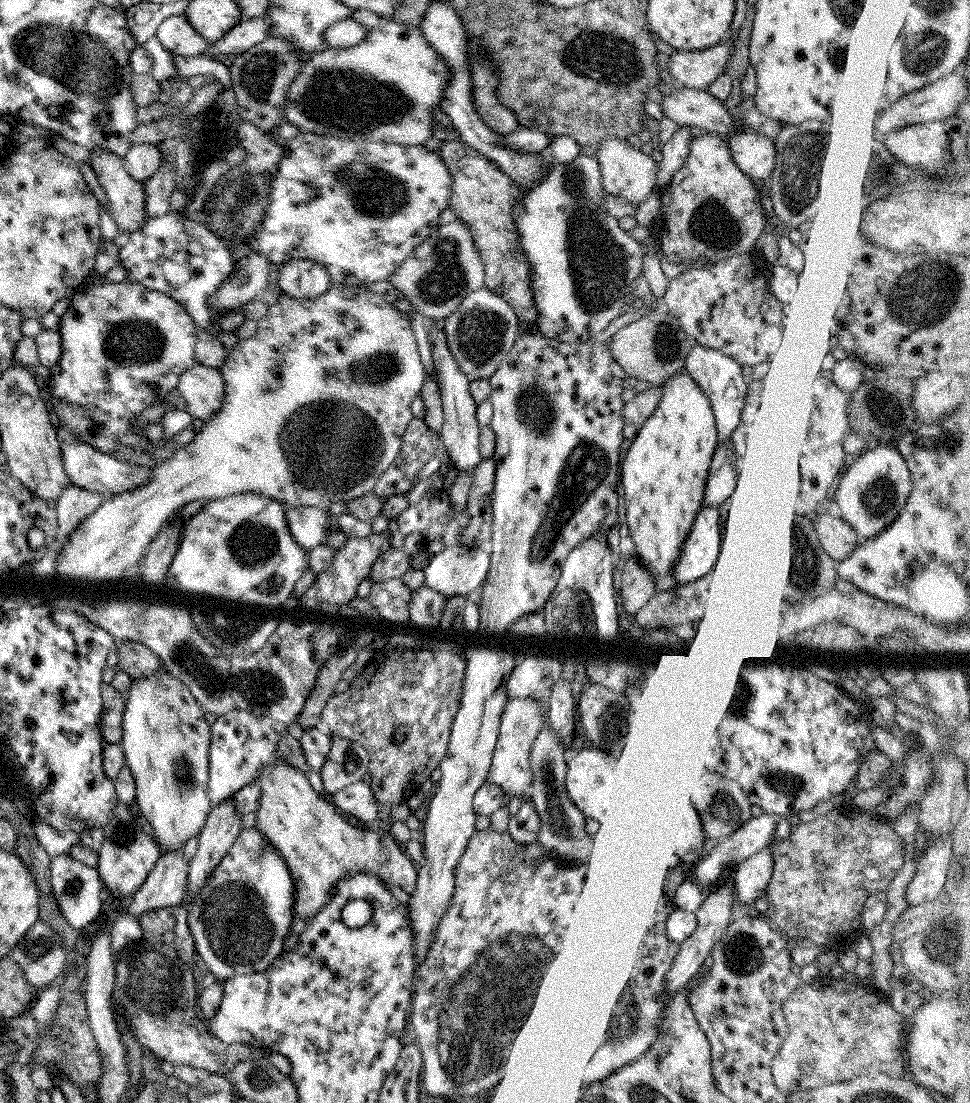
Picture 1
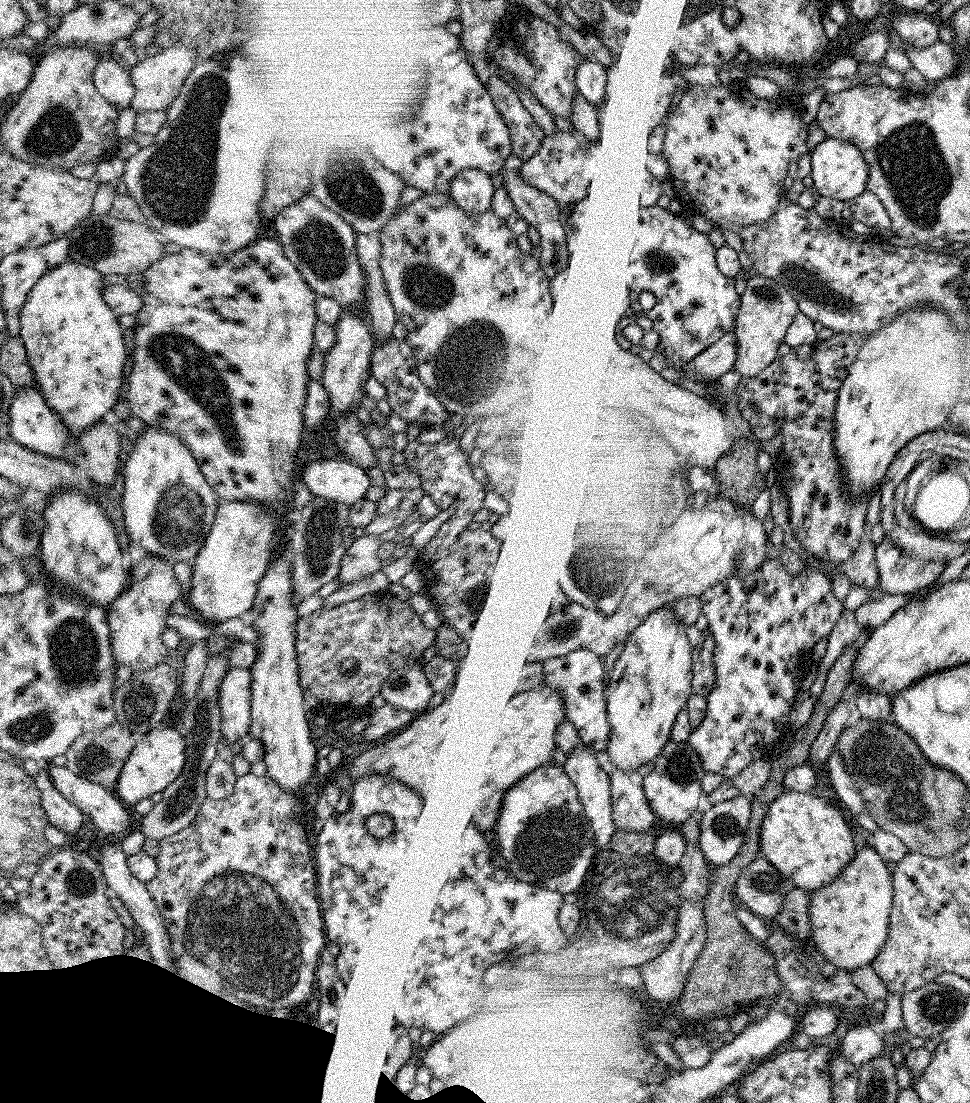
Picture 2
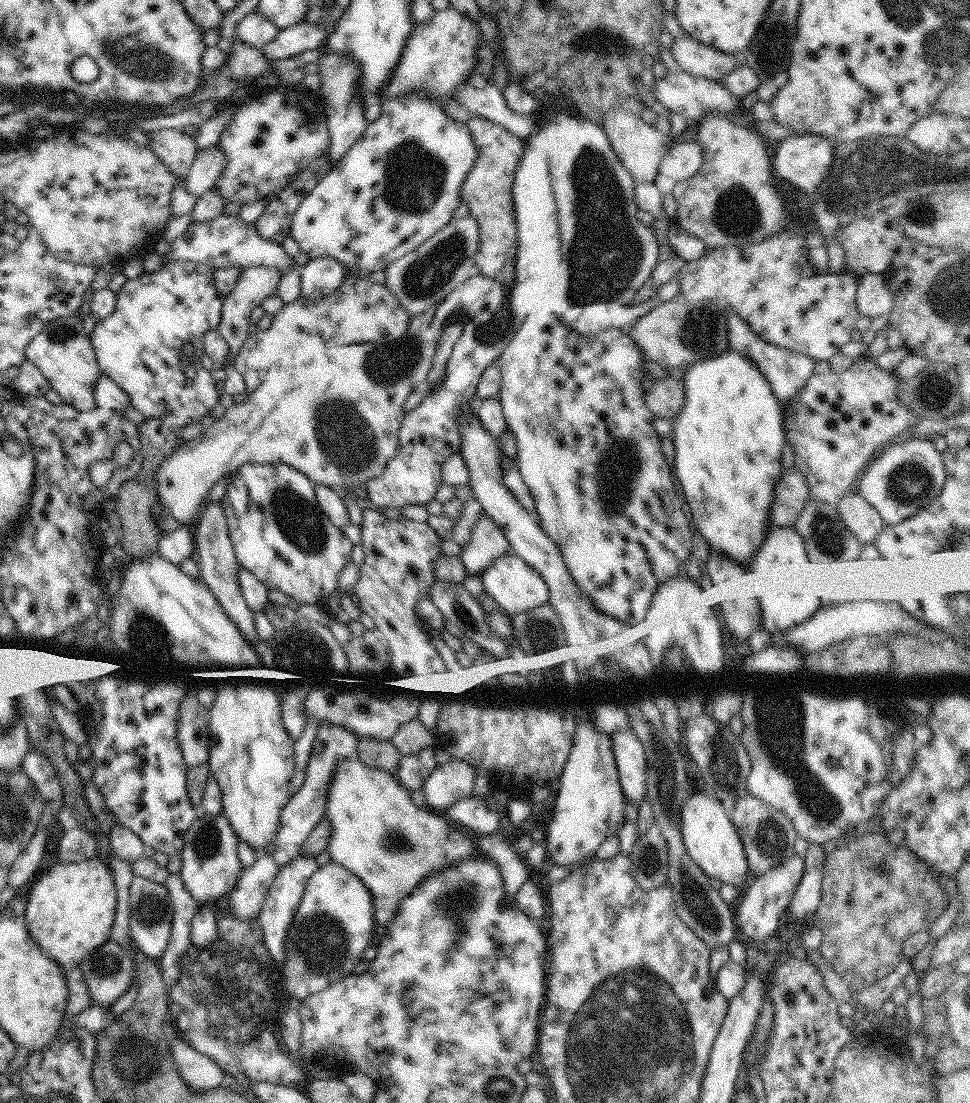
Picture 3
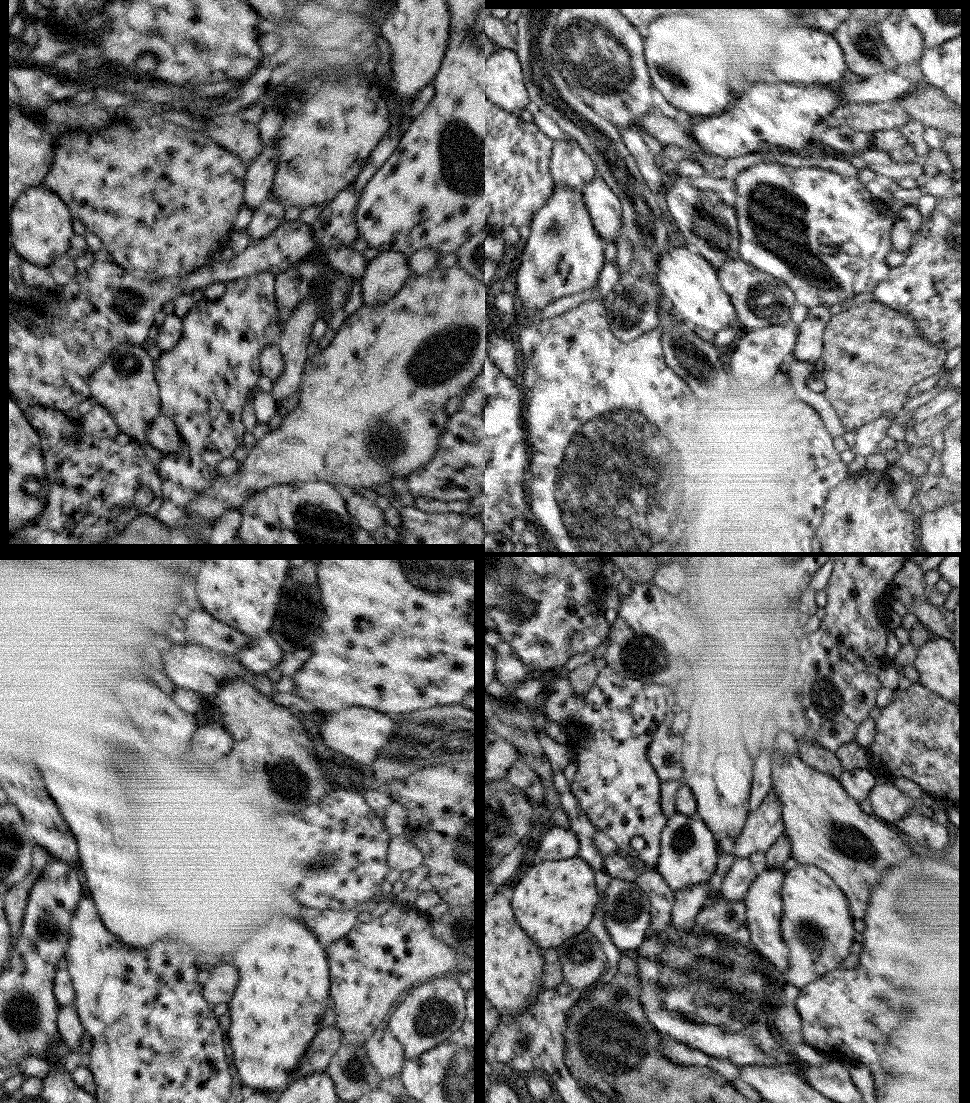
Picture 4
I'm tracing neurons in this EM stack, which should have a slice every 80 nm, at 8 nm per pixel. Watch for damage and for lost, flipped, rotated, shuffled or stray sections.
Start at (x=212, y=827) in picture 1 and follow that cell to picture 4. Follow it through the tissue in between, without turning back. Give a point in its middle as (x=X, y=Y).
(x=763, y=903)

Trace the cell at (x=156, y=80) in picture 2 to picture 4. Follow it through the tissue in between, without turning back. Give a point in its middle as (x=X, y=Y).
(x=163, y=724)

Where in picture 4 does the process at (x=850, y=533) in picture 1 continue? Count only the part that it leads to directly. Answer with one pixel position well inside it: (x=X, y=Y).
(x=900, y=36)

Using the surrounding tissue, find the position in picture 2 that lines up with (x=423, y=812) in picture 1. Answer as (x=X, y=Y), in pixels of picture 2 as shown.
(x=314, y=745)

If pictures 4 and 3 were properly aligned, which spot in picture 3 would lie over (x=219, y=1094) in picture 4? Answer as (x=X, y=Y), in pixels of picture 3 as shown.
(x=680, y=540)

